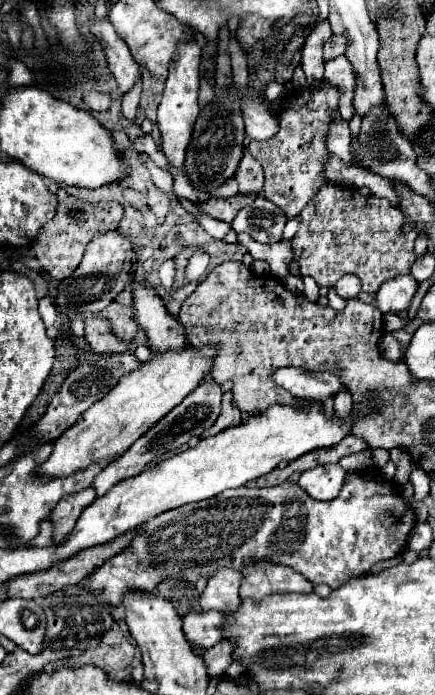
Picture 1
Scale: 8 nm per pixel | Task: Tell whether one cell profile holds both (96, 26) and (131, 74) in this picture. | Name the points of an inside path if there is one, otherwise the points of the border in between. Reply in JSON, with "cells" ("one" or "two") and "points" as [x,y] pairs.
{"cells":"one","points":[[124,57]]}

